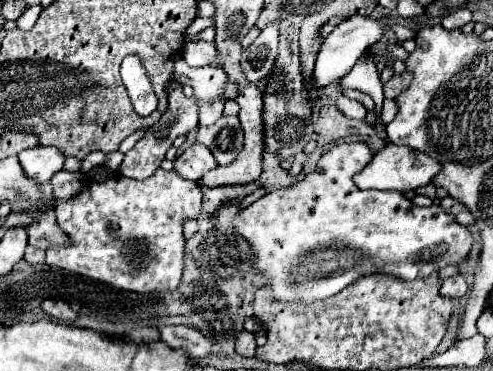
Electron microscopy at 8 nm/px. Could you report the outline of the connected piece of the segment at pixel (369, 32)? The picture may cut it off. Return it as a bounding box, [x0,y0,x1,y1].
[313,16,385,86]

